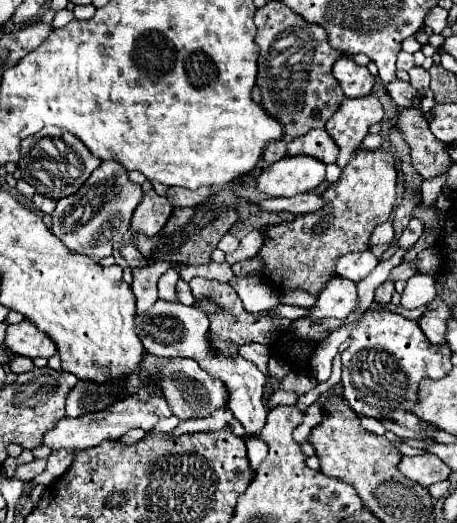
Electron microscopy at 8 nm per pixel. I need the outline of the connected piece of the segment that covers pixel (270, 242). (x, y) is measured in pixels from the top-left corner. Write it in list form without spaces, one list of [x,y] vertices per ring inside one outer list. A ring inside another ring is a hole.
[[[359,148],[353,162],[343,168],[341,178],[321,194],[325,200],[323,208],[297,216],[293,222],[269,226],[263,232],[263,246],[257,252],[257,258],[263,262],[263,278],[279,290],[305,290],[319,296],[337,276],[337,258],[349,252],[367,250],[371,230],[379,222],[389,220],[395,204],[395,186],[395,158],[383,150]]]

